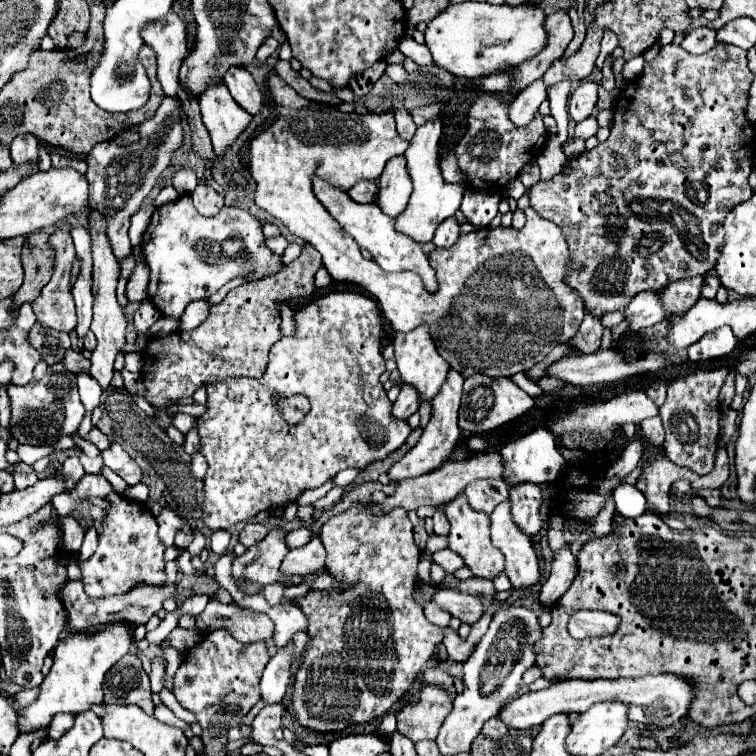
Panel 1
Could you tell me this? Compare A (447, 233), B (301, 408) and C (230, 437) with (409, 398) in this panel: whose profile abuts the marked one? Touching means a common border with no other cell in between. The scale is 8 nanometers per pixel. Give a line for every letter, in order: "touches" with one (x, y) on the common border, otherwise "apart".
A: apart
B: apart
C: touches (396, 417)

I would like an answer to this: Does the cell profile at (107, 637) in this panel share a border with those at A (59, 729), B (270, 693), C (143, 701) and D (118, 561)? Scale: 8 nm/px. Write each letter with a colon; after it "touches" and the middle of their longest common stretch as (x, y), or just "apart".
A: touches (59, 713)
B: apart
C: touches (106, 674)
D: apart

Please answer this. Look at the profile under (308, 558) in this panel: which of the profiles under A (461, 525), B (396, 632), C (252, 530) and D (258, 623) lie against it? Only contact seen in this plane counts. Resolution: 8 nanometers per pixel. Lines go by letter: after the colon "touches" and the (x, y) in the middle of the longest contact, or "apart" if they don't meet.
A: apart
B: touches (323, 548)
C: apart
D: apart

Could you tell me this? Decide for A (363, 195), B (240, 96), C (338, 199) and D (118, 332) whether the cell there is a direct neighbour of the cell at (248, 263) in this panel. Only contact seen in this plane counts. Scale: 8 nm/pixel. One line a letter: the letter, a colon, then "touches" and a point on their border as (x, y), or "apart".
A: apart
B: apart
C: apart
D: apart

